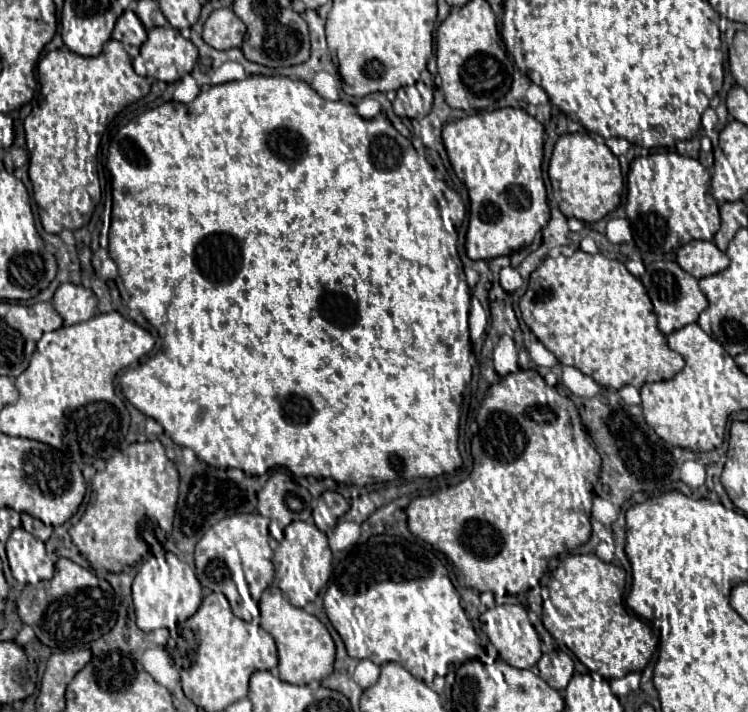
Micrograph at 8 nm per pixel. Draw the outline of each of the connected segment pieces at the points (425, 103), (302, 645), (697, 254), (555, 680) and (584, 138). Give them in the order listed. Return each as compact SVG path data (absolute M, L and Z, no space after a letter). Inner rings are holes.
M418 82L413 86L400 88L392 105L398 116L413 119L426 116L432 108L433 101L433 88Z
M277 586L263 590L259 600L261 628L267 630L279 650L279 678L289 684L309 684L313 680L323 680L334 671L335 644L329 630L321 620L307 613L305 606L294 606L281 594Z
M691 240L677 250L679 266L691 276L705 278L717 274L729 266L729 258L721 252L713 242L707 240Z
M561 650L543 654L543 658L537 662L537 668L539 676L555 690L563 690L573 677L573 660Z
M587 132L563 134L557 140L549 162L549 180L555 188L559 208L567 218L573 216L581 222L591 224L611 214L621 202L623 174L619 160L603 142L591 138Z

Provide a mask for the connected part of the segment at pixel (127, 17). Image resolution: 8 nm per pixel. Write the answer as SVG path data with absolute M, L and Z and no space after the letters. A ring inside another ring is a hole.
M125 10L121 20L117 20L117 24L115 24L113 38L123 42L123 44L141 46L147 40L147 32L145 32L141 20L135 16L135 12L133 10Z

